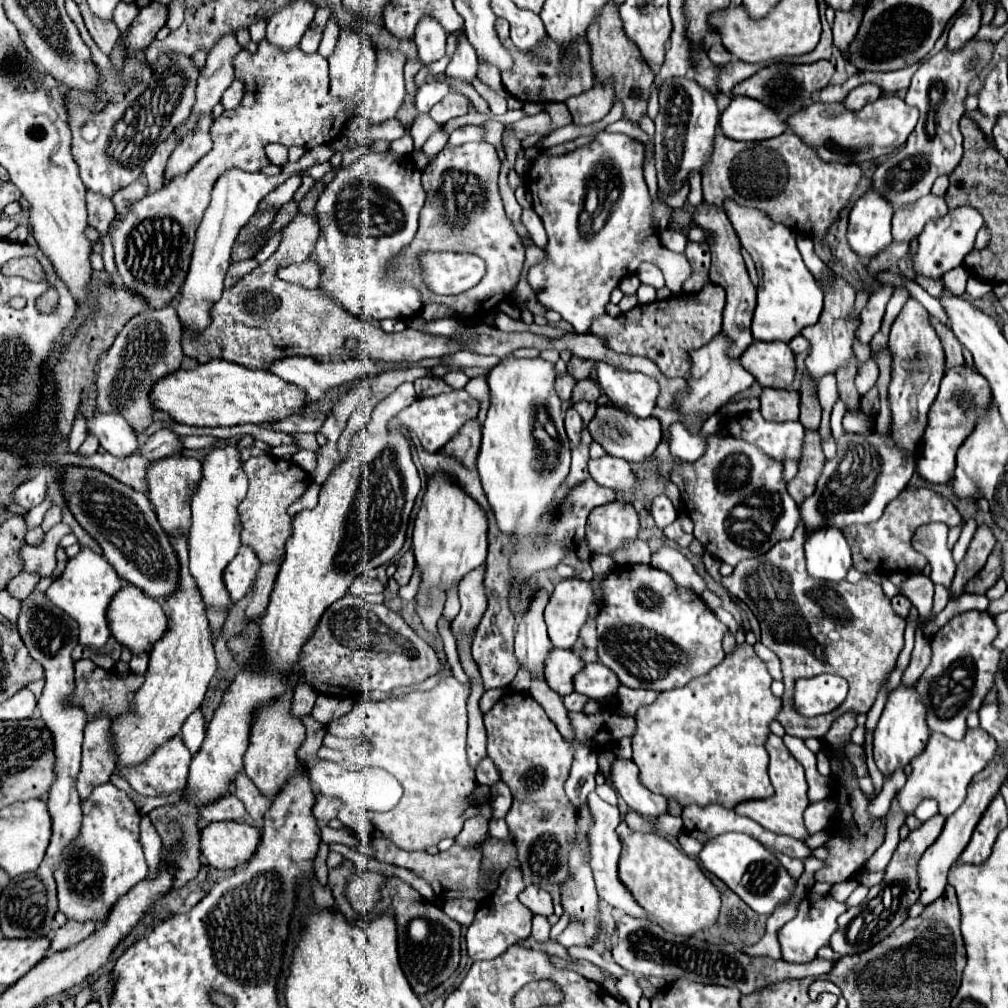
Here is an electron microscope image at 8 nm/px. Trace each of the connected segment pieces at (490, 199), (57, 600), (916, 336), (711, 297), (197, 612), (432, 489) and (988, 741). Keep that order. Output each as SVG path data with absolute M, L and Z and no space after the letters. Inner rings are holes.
M467 142L467 144L461 144L461 146L453 146L453 148L445 146L429 162L429 166L423 170L423 188L427 192L427 202L425 202L425 208L423 208L421 218L419 218L419 230L417 230L411 246L403 248L389 262L389 278L391 280L403 282L403 284L407 280L411 286L415 286L421 292L421 298L423 298L425 304L431 304L431 302L445 304L451 310L467 314L467 316L473 316L473 318L483 316L485 312L493 310L495 306L499 306L499 302L503 302L513 292L513 286L517 286L519 274L521 274L521 268L523 268L525 248L523 248L517 232L513 230L511 220L507 218L507 214L503 210L503 202L501 202L499 188L497 188L499 168L501 168L501 160L497 156L495 146L491 146L489 142ZM421 250L431 250L431 252L473 252L485 262L487 272L481 278L481 282L477 286L473 286L471 290L467 290L467 292L461 292L457 296L437 296L437 294L433 294L431 290L425 288L425 284L421 280L421 274L417 270L413 270L413 266L415 266L413 256L417 252L421 252Z
M81 546L79 554L69 558L63 576L49 586L47 598L79 622L79 644L85 644L93 650L101 650L111 636L107 626L107 606L121 586L123 580L117 576L113 566L109 566L109 562L105 562L101 554L95 554L87 546Z
M909 298L901 308L899 316L895 318L889 334L889 350L893 354L889 384L893 438L899 448L909 454L915 454L927 426L927 412L933 400L937 398L939 382L945 374L945 354L939 336L931 326L927 310L915 298Z
M707 284L701 292L695 294L675 294L665 300L655 300L651 304L639 304L633 310L611 318L603 314L593 320L589 334L605 338L607 346L619 354L637 354L653 360L659 370L669 376L685 378L691 368L689 350L701 348L713 340L713 334L719 334L719 322L725 308L725 290L717 284Z
M173 534L167 536L171 540L171 546L177 554L177 562L181 566L179 586L169 598L165 598L171 610L169 626L163 638L157 640L151 650L145 682L133 696L133 712L117 718L111 724L113 738L117 742L117 754L119 754L117 772L121 770L121 766L133 766L137 762L143 762L155 752L157 746L161 746L163 742L171 740L181 732L181 726L187 720L187 716L201 706L207 686L217 670L209 620L205 616L205 604L187 568L189 566L187 538L173 536Z
M435 472L427 478L427 488L423 494L421 508L415 516L413 528L413 552L417 566L423 572L423 582L417 592L417 602L421 606L429 604L429 588L439 588L447 592L447 588L457 586L459 580L481 566L487 558L487 514L449 478L445 472Z
M969 728L963 740L951 740L943 734L931 734L925 750L917 758L913 758L913 770L905 786L899 790L899 804L905 810L906 817L913 815L924 796L937 800L943 816L953 814L963 804L971 778L987 766L987 762L995 754L995 748L995 738L989 736L983 728Z

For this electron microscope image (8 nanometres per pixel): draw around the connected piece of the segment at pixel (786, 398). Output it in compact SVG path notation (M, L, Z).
M763 388L759 402L761 402L759 412L763 412L765 420L773 422L799 420L799 392Z

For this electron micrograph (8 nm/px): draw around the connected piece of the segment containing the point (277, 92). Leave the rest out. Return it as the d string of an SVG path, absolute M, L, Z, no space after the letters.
M263 38L259 42L259 48L255 54L239 52L233 58L233 68L235 68L235 78L245 84L245 96L235 110L225 110L213 122L213 126L211 126L213 150L209 154L205 154L205 158L201 158L201 162L197 162L197 166L193 166L193 170L189 170L189 174L175 178L169 186L165 186L153 194L147 194L137 202L131 202L127 212L117 212L115 218L111 220L109 234L113 240L113 248L115 248L115 264L117 264L121 282L127 288L143 294L147 298L147 302L151 304L151 308L167 306L181 290L187 270L189 270L189 262L191 262L195 230L201 224L201 216L203 216L205 208L209 206L211 190L213 190L217 176L221 176L225 170L229 170L233 166L247 170L247 172L259 172L259 168L271 164L269 158L265 156L265 146L271 142L285 144L285 146L315 148L315 146L327 144L329 140L337 139L342 133L339 132L341 126L347 125L350 118L349 107L357 104L357 96L354 96L352 100L343 99L342 102L337 102L337 98L333 98L329 94L327 60L317 52L305 54L303 50L299 50L299 46L287 52L287 50L273 46L267 38Z

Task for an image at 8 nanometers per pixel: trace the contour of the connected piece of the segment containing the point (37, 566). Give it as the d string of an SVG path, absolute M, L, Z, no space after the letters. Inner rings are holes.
M61 522L61 524L55 524L45 534L45 542L41 546L23 546L21 548L23 562L25 562L23 570L27 570L27 572L39 572L41 576L53 576L53 570L57 566L55 550L57 550L59 540L65 534L71 534L71 530L69 530L69 526L65 522Z

